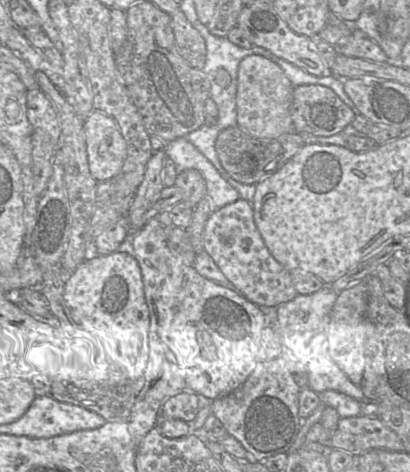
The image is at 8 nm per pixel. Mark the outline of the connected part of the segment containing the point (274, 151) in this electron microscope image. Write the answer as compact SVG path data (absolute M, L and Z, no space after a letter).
M237 126L222 130L215 141L215 149L223 168L236 181L251 185L256 185L274 174L304 146L303 139L295 132L272 140L262 140L246 134Z

